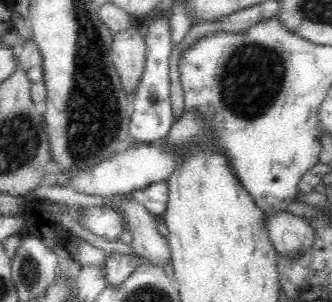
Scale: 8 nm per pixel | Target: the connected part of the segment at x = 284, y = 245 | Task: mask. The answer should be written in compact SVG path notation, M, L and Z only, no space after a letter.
M288 211L266 217L266 227L270 241L278 254L278 257L300 256L304 250L308 252L310 245L314 242L314 233L300 219Z

